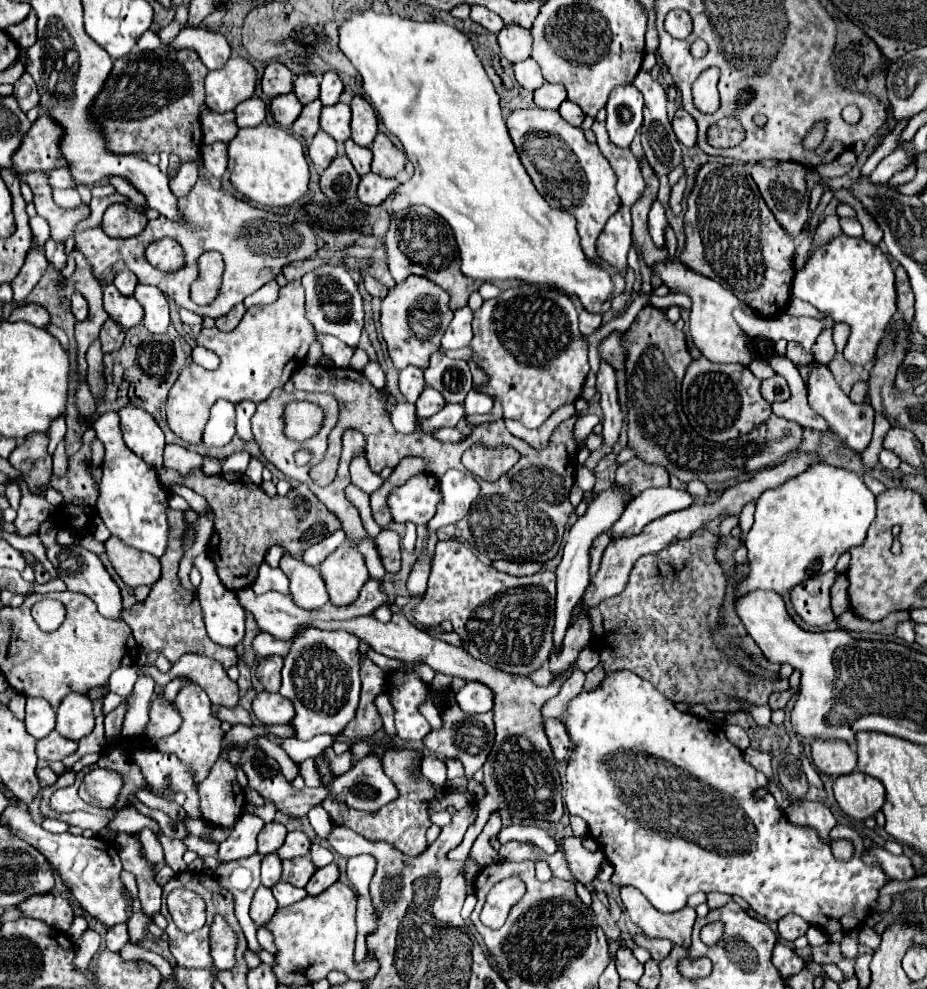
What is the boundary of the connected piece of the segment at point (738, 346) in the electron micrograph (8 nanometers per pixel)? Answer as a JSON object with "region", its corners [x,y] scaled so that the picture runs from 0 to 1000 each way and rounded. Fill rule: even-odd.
{"region":[[[732,263],[728,265],[715,265],[707,269],[707,277],[715,281],[715,285],[724,291],[724,295],[737,295],[743,297],[748,303],[748,322],[743,324],[743,338],[748,342],[748,348],[756,354],[756,358],[767,366],[797,366],[802,370],[808,370],[814,362],[810,356],[810,344],[802,338],[802,334],[793,328],[789,313],[793,309],[802,309],[806,317],[812,320],[810,311],[806,311],[797,301],[791,299],[791,295],[782,293],[776,285],[758,281],[750,277],[748,273],[739,271]]]}

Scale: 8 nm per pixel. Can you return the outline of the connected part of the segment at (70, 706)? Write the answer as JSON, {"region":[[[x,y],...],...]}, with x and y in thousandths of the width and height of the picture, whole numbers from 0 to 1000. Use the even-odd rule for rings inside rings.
{"region":[[[74,700],[61,716],[59,738],[74,748],[87,748],[90,744],[98,742],[100,734],[102,734],[102,724],[98,706],[90,704],[87,700]]]}

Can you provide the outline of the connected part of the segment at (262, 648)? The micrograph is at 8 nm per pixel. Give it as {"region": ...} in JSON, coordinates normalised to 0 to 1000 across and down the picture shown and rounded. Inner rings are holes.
{"region":[[[279,639],[275,643],[275,647],[273,647],[273,657],[275,657],[277,663],[294,663],[294,661],[310,663],[312,653],[314,653],[314,647],[312,649],[303,649],[303,647],[297,647],[288,639]]]}

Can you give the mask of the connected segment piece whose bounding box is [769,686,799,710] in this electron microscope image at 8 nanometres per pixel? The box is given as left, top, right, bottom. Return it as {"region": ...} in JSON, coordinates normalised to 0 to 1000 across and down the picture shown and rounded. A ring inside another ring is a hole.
{"region":[[[860,694],[860,696],[851,696],[849,700],[834,700],[832,706],[830,706],[830,714],[832,714],[832,718],[845,716],[845,714],[853,708],[853,704],[858,704],[860,700],[862,700],[862,694]],[[847,706],[849,706],[849,710],[847,710]]]}

